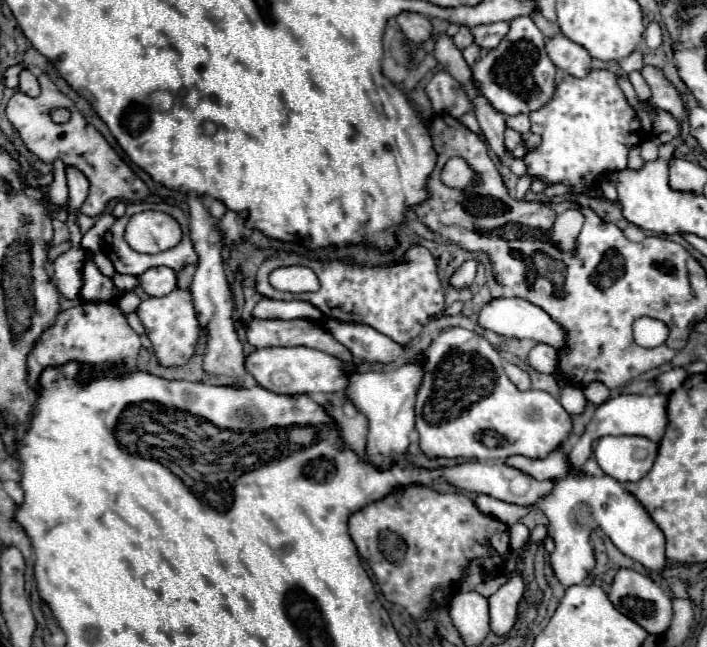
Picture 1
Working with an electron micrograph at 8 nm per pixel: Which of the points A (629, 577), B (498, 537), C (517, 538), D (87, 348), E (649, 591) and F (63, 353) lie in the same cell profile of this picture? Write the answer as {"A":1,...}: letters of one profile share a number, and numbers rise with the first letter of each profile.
{"A":1,"B":2,"C":3,"D":4,"E":1,"F":4}

